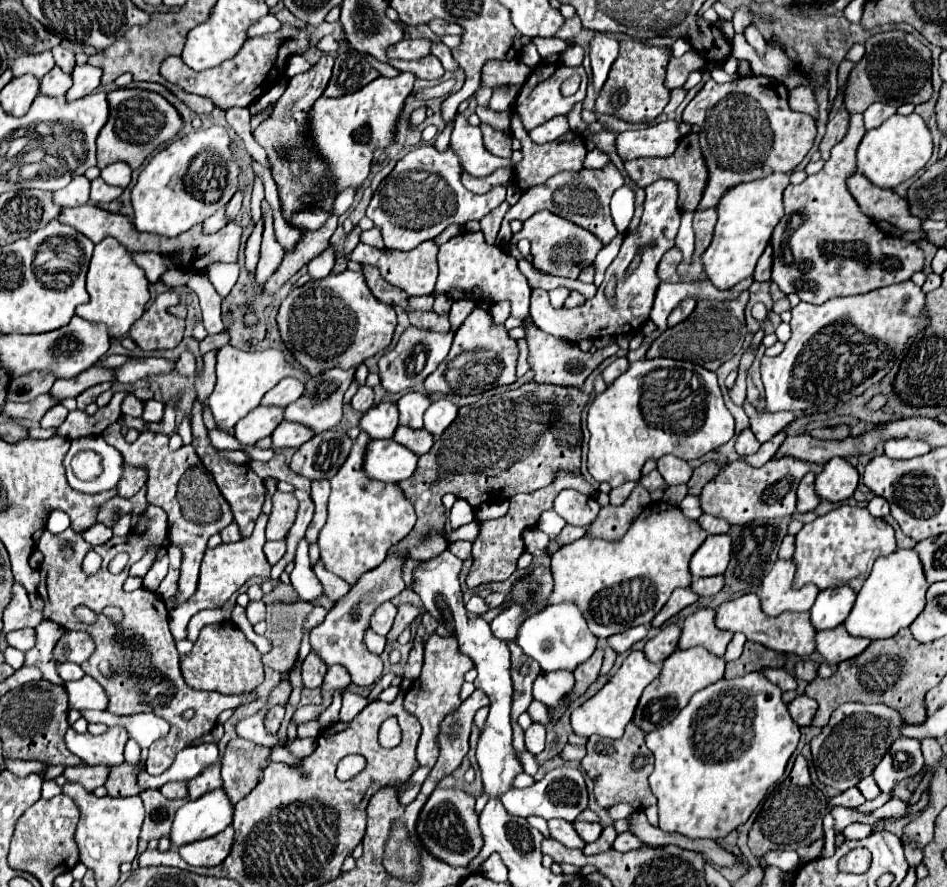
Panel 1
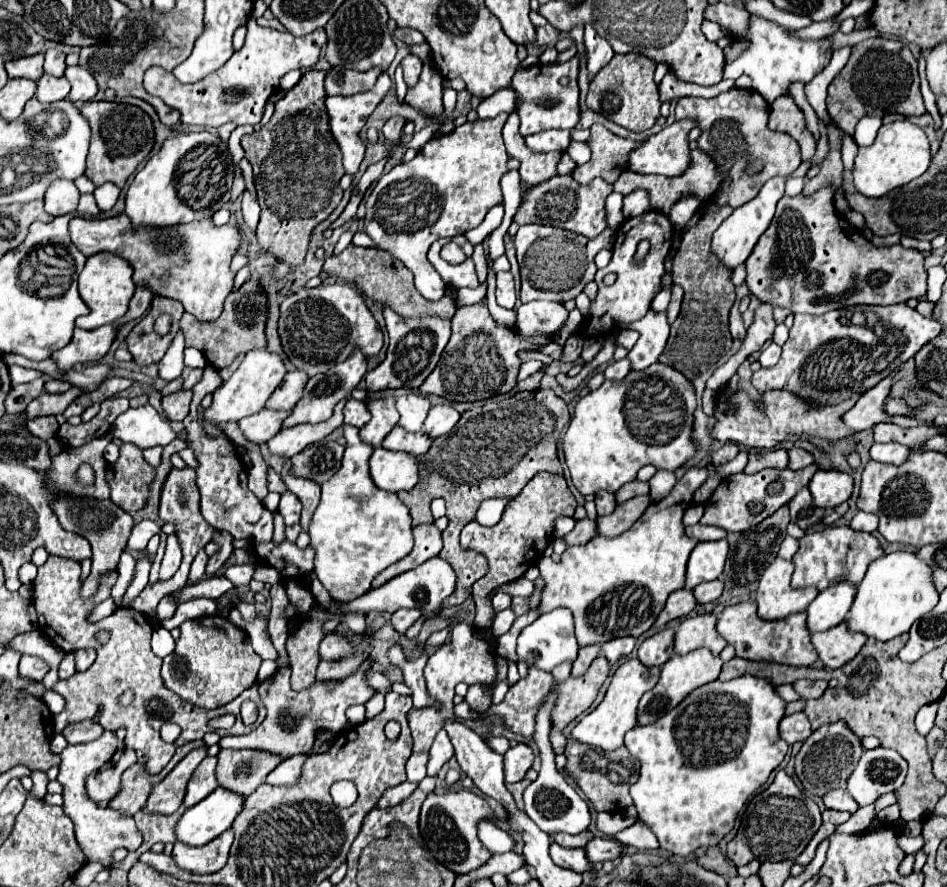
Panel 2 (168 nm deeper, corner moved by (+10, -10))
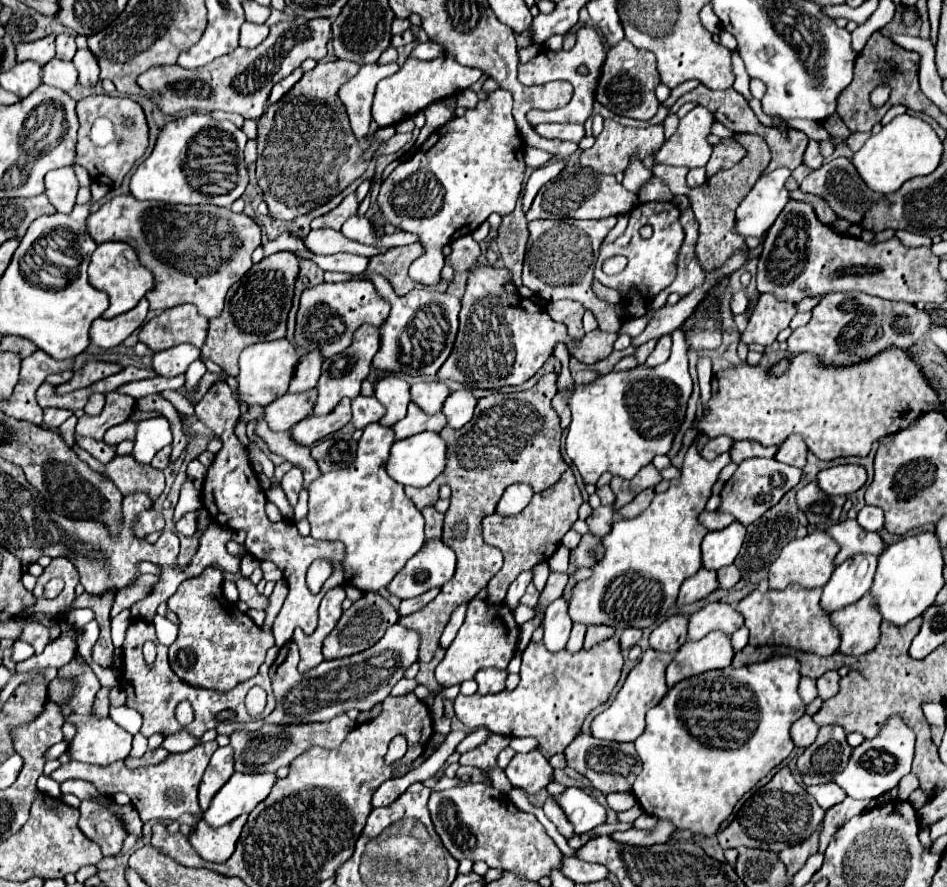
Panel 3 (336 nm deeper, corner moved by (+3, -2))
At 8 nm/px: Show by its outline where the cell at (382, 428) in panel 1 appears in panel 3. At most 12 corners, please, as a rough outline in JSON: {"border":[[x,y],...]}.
{"border":[[396,374],[374,384],[386,408],[380,424],[392,428],[406,416],[410,386]]}

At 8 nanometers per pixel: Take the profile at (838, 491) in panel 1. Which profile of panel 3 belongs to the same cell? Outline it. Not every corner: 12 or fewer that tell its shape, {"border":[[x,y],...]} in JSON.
{"border":[[854,464],[818,474],[828,496],[850,496],[866,482],[866,470]]}

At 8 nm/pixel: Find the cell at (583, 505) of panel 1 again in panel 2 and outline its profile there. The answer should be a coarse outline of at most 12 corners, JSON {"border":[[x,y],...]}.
{"border":[[559,518],[555,522],[555,536],[563,538],[575,526],[573,518]]}

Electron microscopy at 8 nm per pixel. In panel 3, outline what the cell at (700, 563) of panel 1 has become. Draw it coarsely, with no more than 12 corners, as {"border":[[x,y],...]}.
{"border":[[734,522],[702,540],[702,566],[734,562],[746,528]]}

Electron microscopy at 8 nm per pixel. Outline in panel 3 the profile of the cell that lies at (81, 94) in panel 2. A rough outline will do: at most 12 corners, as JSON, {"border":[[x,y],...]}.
{"border":[[88,48],[78,50],[72,64],[84,88],[100,82],[98,62]]}

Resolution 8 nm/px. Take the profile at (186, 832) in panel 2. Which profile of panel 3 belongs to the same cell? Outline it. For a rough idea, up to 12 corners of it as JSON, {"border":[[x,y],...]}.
{"border":[[240,774],[216,792],[204,822],[220,828],[250,814],[276,774]]}

